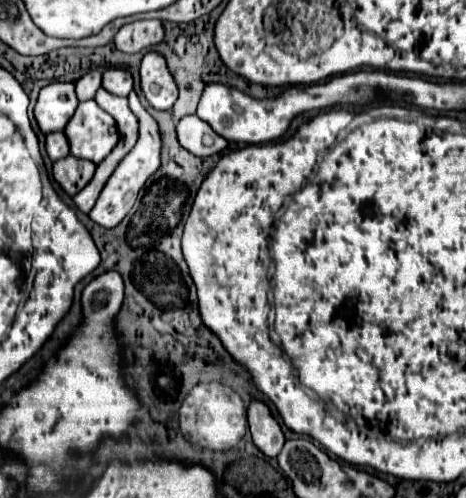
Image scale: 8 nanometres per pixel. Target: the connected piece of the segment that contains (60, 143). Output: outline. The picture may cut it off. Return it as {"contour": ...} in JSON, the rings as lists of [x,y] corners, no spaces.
{"contour":[[[63,131],[49,133],[47,141],[45,141],[45,149],[47,149],[47,155],[51,161],[59,161],[59,159],[67,157],[69,155],[69,143],[67,143],[65,133]]]}

